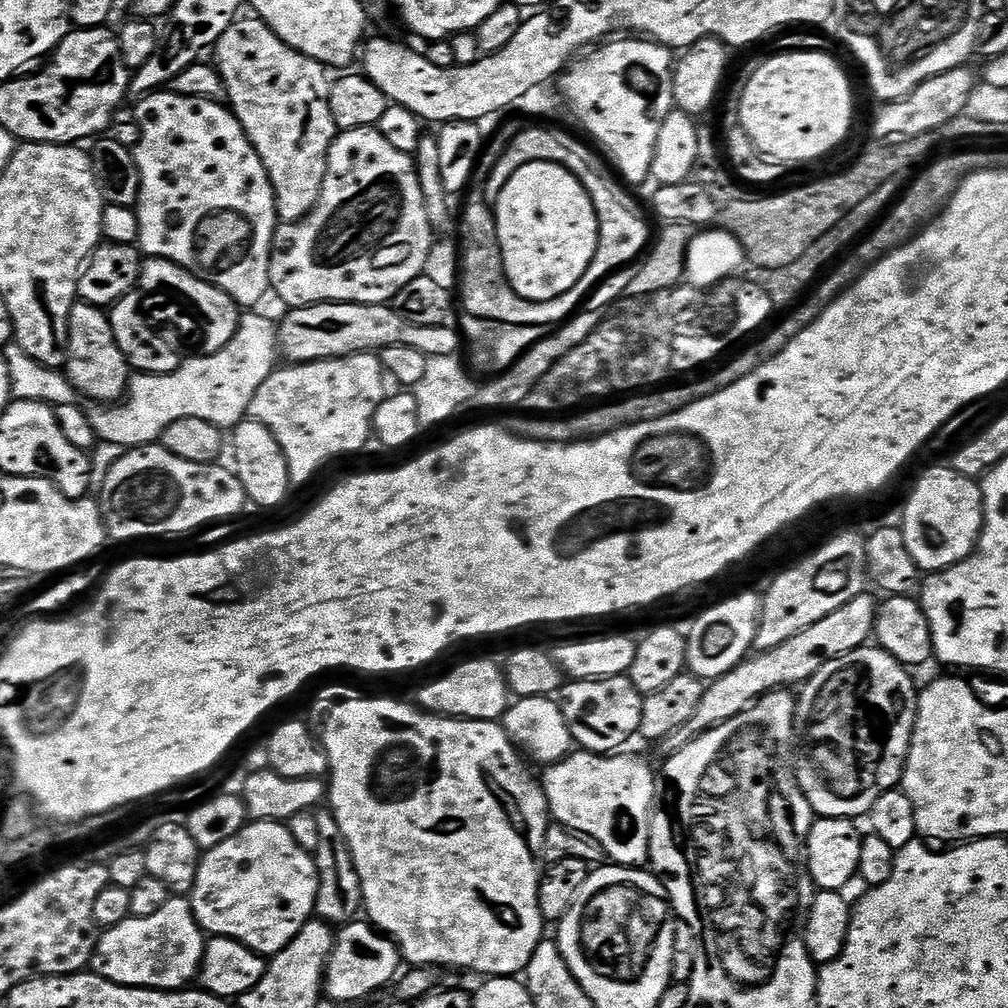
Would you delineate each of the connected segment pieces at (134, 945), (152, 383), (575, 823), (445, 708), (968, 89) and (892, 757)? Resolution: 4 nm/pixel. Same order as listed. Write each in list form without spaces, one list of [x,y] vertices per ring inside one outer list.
[[[191,899],[181,900],[181,904],[173,903],[167,913],[169,922],[176,924],[169,932],[132,932],[131,919],[103,929],[92,955],[91,971],[127,988],[157,988],[159,992],[187,989],[191,985],[188,983],[200,975],[206,936],[192,912]]]
[[[248,310],[240,317],[240,325],[238,330],[234,334],[234,338],[230,338],[230,342],[226,342],[226,346],[222,350],[218,350],[218,354],[213,356],[198,356],[193,355],[192,360],[185,359],[181,363],[178,370],[174,370],[170,374],[146,374],[141,372],[133,375],[128,382],[128,391],[126,395],[119,402],[113,402],[107,406],[96,402],[87,409],[88,417],[90,418],[90,426],[94,426],[94,434],[97,441],[103,442],[104,440],[108,444],[113,444],[114,447],[120,448],[116,450],[127,450],[129,448],[145,448],[147,444],[155,444],[161,439],[166,430],[166,426],[170,426],[174,422],[178,422],[178,418],[202,418],[202,422],[210,422],[214,426],[218,426],[221,430],[232,430],[240,423],[241,420],[248,416],[248,407],[250,402],[254,398],[254,394],[258,394],[258,386],[262,386],[262,382],[266,382],[266,378],[270,378],[270,374],[275,372],[278,367],[278,357],[281,355],[280,351],[280,333],[278,331],[278,325],[274,322],[269,322],[266,318],[261,318],[254,310]]]
[[[573,751],[563,760],[543,769],[542,783],[548,799],[551,819],[568,828],[581,838],[597,845],[601,853],[609,856],[613,865],[621,868],[638,868],[649,863],[650,822],[652,810],[658,800],[658,776],[640,756],[601,754],[599,752]]]
[[[468,660],[457,668],[449,670],[445,676],[432,680],[420,693],[414,697],[415,703],[425,712],[434,712],[438,716],[451,716],[457,720],[495,720],[503,717],[510,705],[508,679],[504,676],[504,669],[492,660]]]
[[[965,66],[948,70],[946,74],[938,74],[917,86],[905,100],[894,100],[883,105],[884,108],[876,116],[872,128],[881,136],[881,141],[892,142],[897,138],[909,140],[918,138],[918,134],[926,134],[930,130],[938,130],[938,126],[946,126],[954,118],[965,115],[967,99],[978,85],[978,76]]]
[[[865,646],[826,662],[799,689],[796,702],[798,755],[794,767],[798,786],[817,817],[843,820],[867,817],[874,802],[901,783],[918,699],[918,684],[912,681],[908,672],[911,671],[899,664],[885,648]]]

